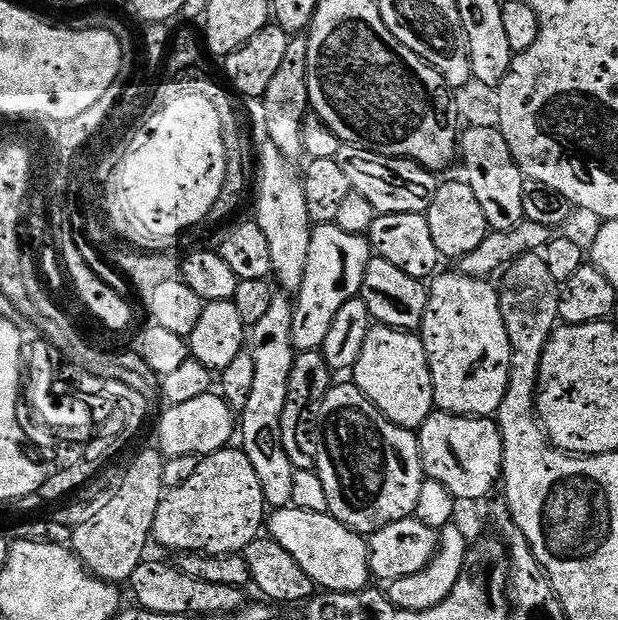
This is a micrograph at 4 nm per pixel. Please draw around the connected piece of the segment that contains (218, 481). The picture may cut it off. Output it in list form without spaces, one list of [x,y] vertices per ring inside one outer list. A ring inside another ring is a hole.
[[[226,446],[220,448],[219,451],[211,453],[211,455],[204,457],[198,463],[195,474],[191,474],[191,478],[187,478],[187,482],[183,482],[183,486],[166,491],[159,510],[155,514],[155,522],[153,523],[152,539],[157,540],[165,548],[170,548],[171,551],[177,552],[176,554],[184,553],[204,553],[207,556],[228,556],[229,553],[244,553],[245,547],[258,539],[262,535],[263,525],[267,520],[267,505],[265,502],[265,495],[263,494],[263,486],[259,482],[259,474],[255,474],[255,466],[251,466],[251,462],[247,458],[247,454],[240,447]]]

